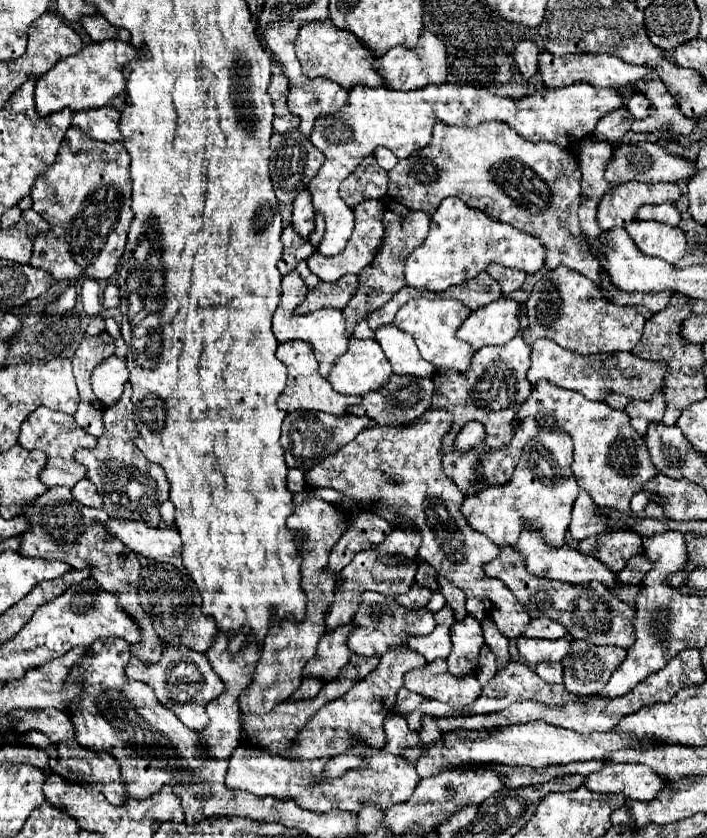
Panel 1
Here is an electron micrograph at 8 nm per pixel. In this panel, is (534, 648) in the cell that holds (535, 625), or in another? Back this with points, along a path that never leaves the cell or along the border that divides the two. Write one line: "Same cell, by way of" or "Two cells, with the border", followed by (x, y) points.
Two cells, with the border (523, 635), (528, 638), (537, 638), (542, 640), (560, 640), (567, 638)

